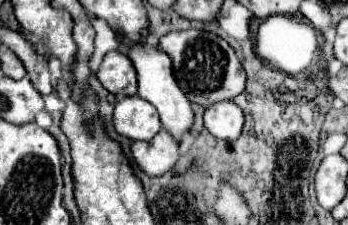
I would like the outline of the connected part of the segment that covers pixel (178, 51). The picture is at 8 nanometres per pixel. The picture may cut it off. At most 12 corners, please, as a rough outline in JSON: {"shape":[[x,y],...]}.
{"shape":[[207,30],[159,40],[189,102],[211,106],[245,90],[227,40]]}

